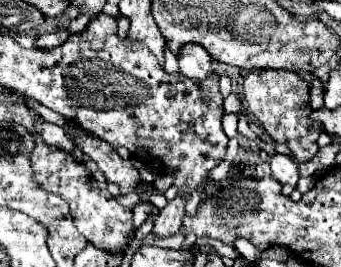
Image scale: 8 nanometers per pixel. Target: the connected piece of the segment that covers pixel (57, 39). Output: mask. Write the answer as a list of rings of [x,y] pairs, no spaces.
[[[63,29],[63,31],[55,31],[55,33],[39,35],[39,37],[37,37],[35,47],[45,49],[45,47],[57,47],[57,45],[61,45],[61,43],[67,39],[67,37],[65,37],[65,31],[67,31],[67,29]]]

